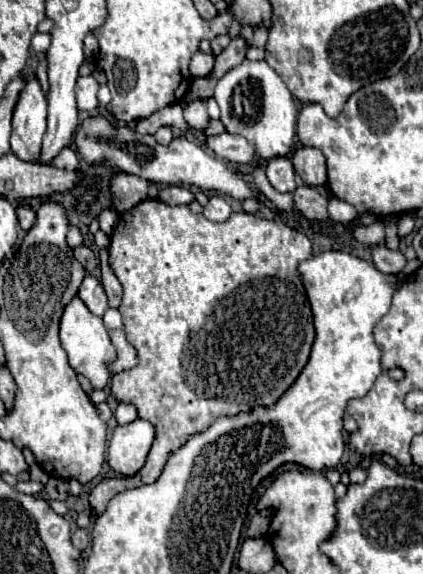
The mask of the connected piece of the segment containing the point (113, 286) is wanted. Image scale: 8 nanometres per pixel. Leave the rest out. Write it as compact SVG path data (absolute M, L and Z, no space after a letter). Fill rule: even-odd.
M109 248L101 249L99 251L99 256L101 281L103 281L105 293L107 293L107 297L109 297L109 305L111 305L111 307L119 307L119 305L121 305L121 297L123 297L123 289L121 289L119 279L115 277L115 273L113 273L111 267L109 267Z

